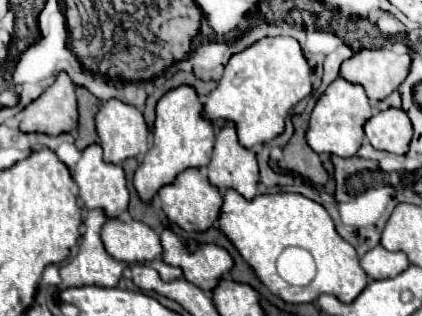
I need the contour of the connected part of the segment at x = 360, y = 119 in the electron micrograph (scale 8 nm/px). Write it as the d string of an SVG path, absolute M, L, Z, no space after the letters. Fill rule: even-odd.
M337 78L319 96L319 100L311 112L305 140L311 146L311 150L315 150L317 154L327 152L327 154L335 154L335 156L355 156L357 150L361 148L363 136L365 136L363 126L371 118L371 114L373 112L371 112L365 90L359 84L351 84L343 78Z

